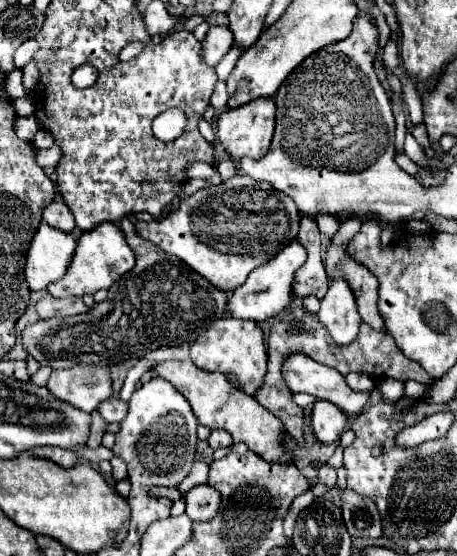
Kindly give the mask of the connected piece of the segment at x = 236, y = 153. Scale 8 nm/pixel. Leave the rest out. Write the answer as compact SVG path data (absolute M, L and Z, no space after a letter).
M274 98L268 100L252 100L252 104L244 104L234 110L224 110L218 120L216 120L216 140L224 146L224 152L232 160L242 160L244 156L260 160L260 156L266 156L272 134L274 134L274 112L276 104L272 102Z

